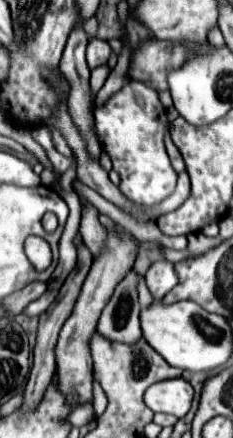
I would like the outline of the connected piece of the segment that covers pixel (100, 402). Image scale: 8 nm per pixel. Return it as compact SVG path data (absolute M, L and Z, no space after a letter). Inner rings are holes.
M96 380L93 381L93 397L93 407L95 410L95 416L99 417L105 411L108 404L108 400L103 389Z

